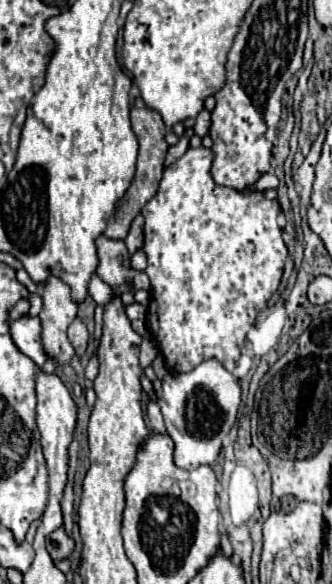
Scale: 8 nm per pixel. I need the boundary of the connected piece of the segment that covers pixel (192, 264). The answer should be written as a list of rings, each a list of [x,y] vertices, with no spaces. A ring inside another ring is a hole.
[[[189,147],[181,159],[165,169],[157,195],[141,209],[145,217],[145,273],[151,279],[147,329],[171,373],[187,373],[207,359],[217,359],[225,369],[233,371],[245,345],[245,333],[277,291],[287,259],[287,247],[277,225],[279,203],[267,199],[261,191],[219,187],[209,169],[211,149]]]

